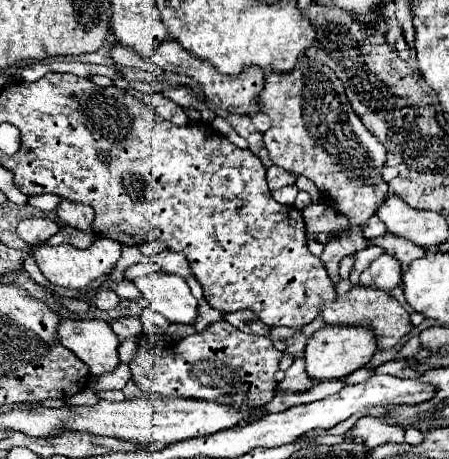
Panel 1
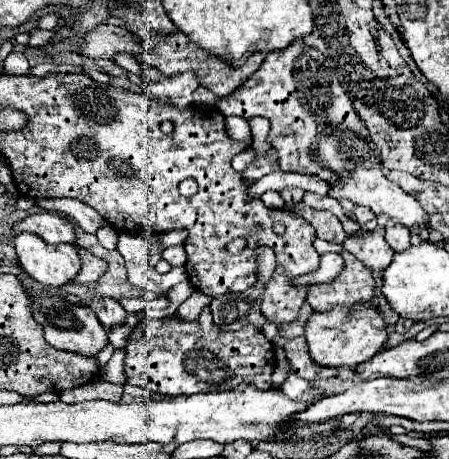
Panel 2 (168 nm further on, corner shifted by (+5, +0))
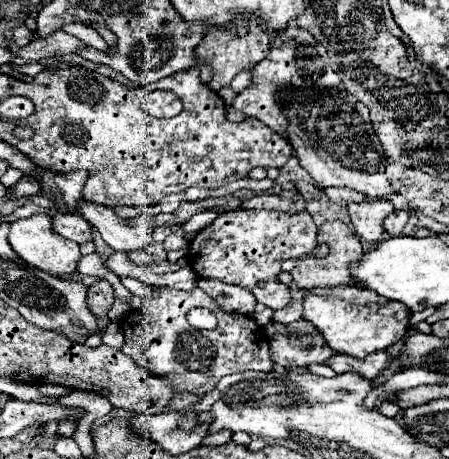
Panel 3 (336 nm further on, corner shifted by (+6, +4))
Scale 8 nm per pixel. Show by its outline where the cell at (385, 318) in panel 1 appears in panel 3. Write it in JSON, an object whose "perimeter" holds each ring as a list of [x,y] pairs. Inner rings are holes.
{"perimeter":[[[329,220],[319,228],[317,234],[317,242],[319,244],[327,244],[329,252],[325,258],[307,254],[307,258],[303,262],[299,262],[293,270],[291,276],[295,280],[295,284],[301,290],[309,290],[309,288],[329,288],[329,286],[343,286],[343,284],[357,284],[351,276],[349,276],[349,264],[357,264],[357,260],[363,256],[363,244],[361,240],[353,234],[353,230],[339,222],[339,220]]]}

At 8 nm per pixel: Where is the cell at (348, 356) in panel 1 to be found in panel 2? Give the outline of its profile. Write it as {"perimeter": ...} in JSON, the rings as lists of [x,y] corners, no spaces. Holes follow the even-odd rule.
{"perimeter":[[[374,304],[356,308],[334,308],[330,312],[314,312],[306,322],[306,342],[310,356],[324,368],[356,368],[378,354],[386,342],[386,322]]]}

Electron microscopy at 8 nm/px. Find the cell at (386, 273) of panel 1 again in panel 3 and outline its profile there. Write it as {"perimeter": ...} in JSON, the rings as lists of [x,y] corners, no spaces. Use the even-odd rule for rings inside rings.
{"perimeter":[[[365,200],[365,202],[351,202],[347,204],[351,222],[355,226],[355,234],[359,240],[377,244],[383,240],[383,220],[393,210],[393,204],[389,200]]]}

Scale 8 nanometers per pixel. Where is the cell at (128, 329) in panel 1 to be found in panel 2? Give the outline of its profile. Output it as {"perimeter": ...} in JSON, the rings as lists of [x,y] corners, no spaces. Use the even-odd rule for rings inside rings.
{"perimeter":[[[94,298],[90,302],[90,308],[94,310],[94,314],[98,316],[98,320],[102,322],[104,328],[126,324],[128,312],[116,300],[110,300],[110,298],[102,298],[100,300],[100,298]]]}

